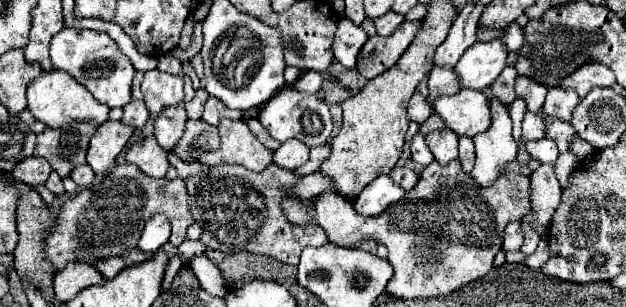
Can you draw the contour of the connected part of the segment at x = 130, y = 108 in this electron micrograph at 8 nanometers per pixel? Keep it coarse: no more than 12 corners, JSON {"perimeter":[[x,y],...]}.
{"perimeter":[[142,75],[132,81],[132,101],[124,107],[122,121],[140,129],[148,121],[148,109],[140,91]]}

